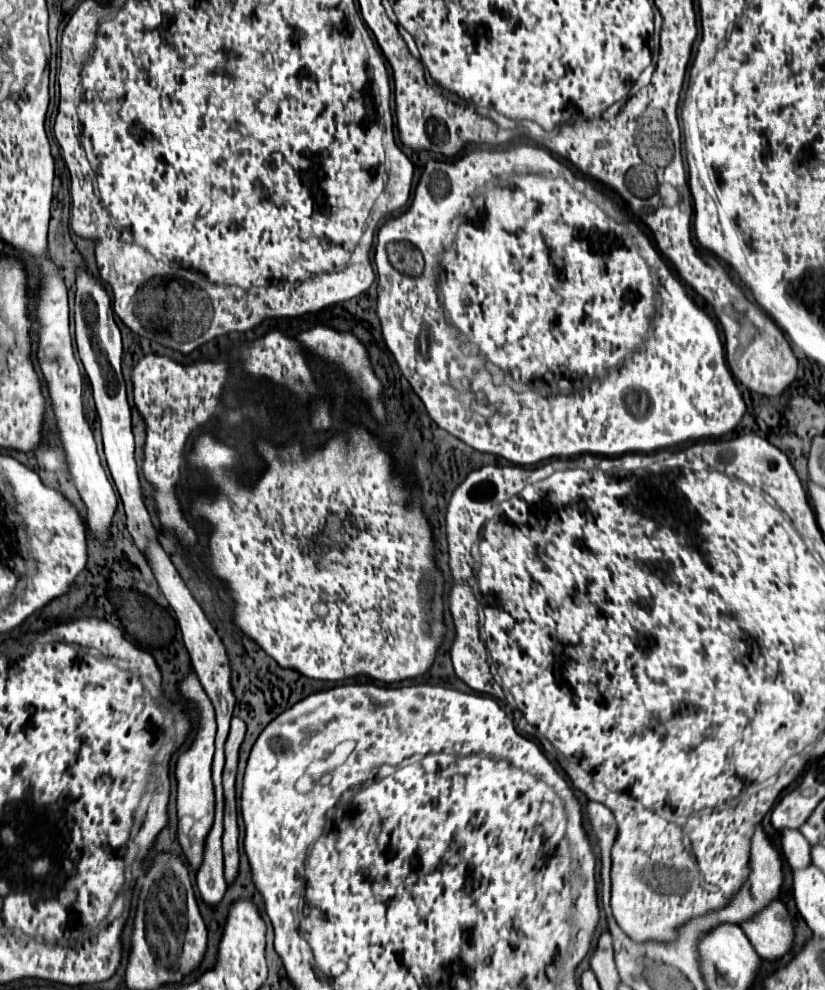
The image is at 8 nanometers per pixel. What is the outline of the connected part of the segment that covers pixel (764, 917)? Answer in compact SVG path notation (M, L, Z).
M780 900L770 902L762 912L740 924L754 950L766 958L776 960L790 952L794 932L786 906Z

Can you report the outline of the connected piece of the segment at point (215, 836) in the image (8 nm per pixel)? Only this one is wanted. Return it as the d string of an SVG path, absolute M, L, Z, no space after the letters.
M214 814L214 824L204 844L204 860L196 870L196 884L200 896L208 904L218 904L226 892L224 868L222 868L222 814Z

